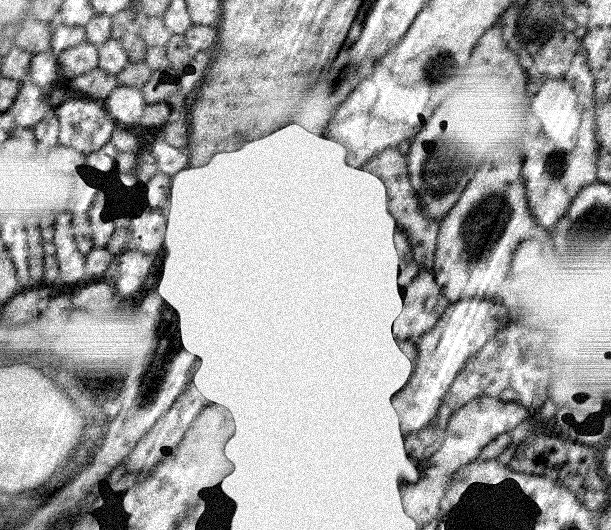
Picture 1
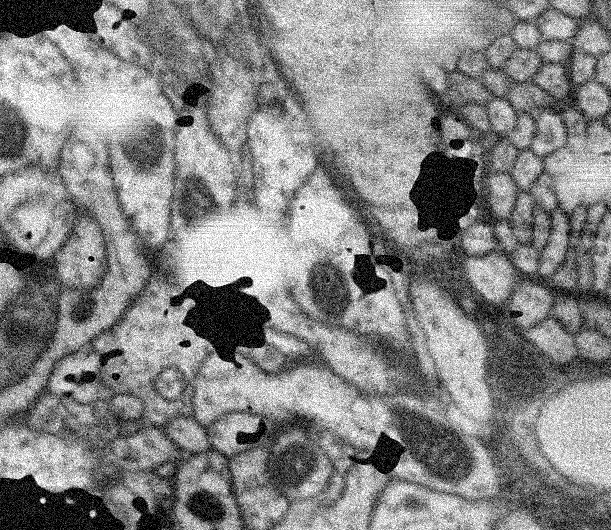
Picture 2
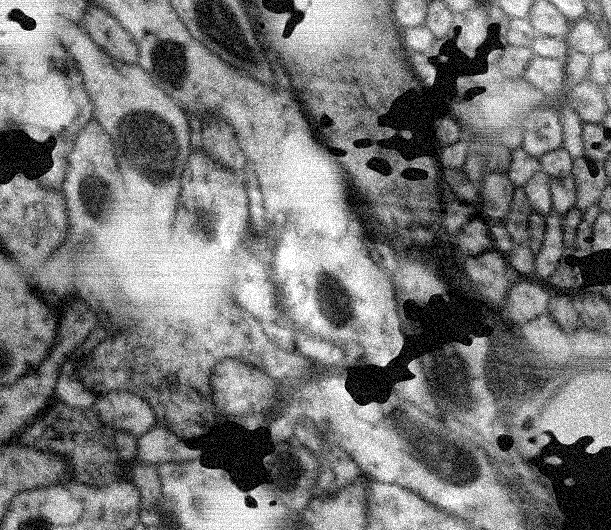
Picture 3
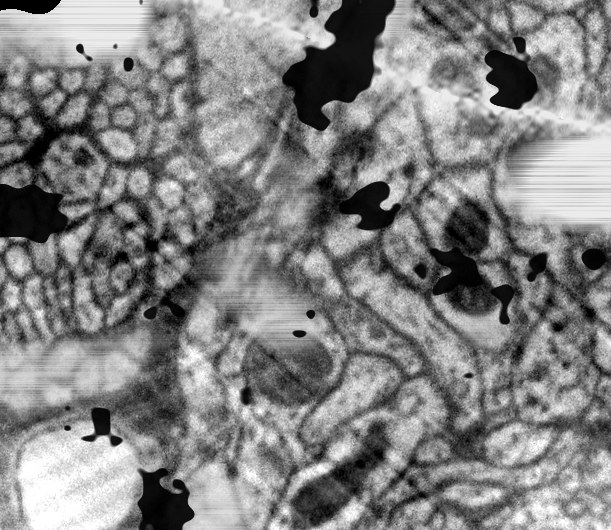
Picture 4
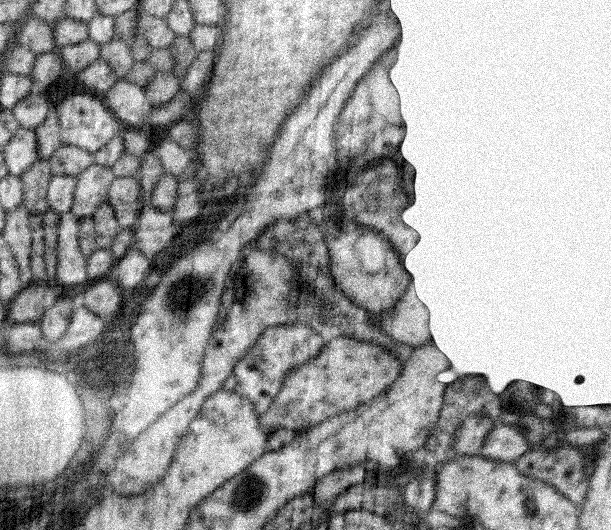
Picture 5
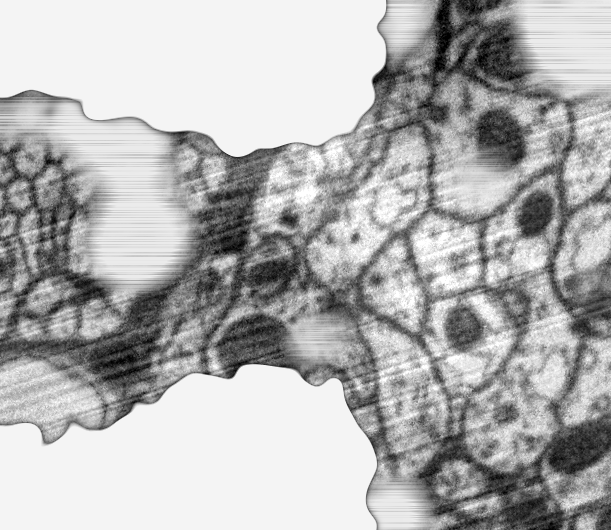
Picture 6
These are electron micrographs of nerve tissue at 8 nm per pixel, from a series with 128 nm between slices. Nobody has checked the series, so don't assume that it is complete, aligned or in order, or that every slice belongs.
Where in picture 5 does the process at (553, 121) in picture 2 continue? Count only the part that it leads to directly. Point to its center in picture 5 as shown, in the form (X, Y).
(86, 123)

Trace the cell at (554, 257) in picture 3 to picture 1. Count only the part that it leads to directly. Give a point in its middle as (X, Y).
(72, 264)

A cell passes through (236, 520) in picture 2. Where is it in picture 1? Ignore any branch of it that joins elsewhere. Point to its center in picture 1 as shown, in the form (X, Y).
(419, 499)

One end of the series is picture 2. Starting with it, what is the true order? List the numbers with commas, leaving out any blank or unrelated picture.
2, 3, 1, 5, 4, 6

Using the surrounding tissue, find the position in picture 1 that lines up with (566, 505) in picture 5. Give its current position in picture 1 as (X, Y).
(566, 505)

